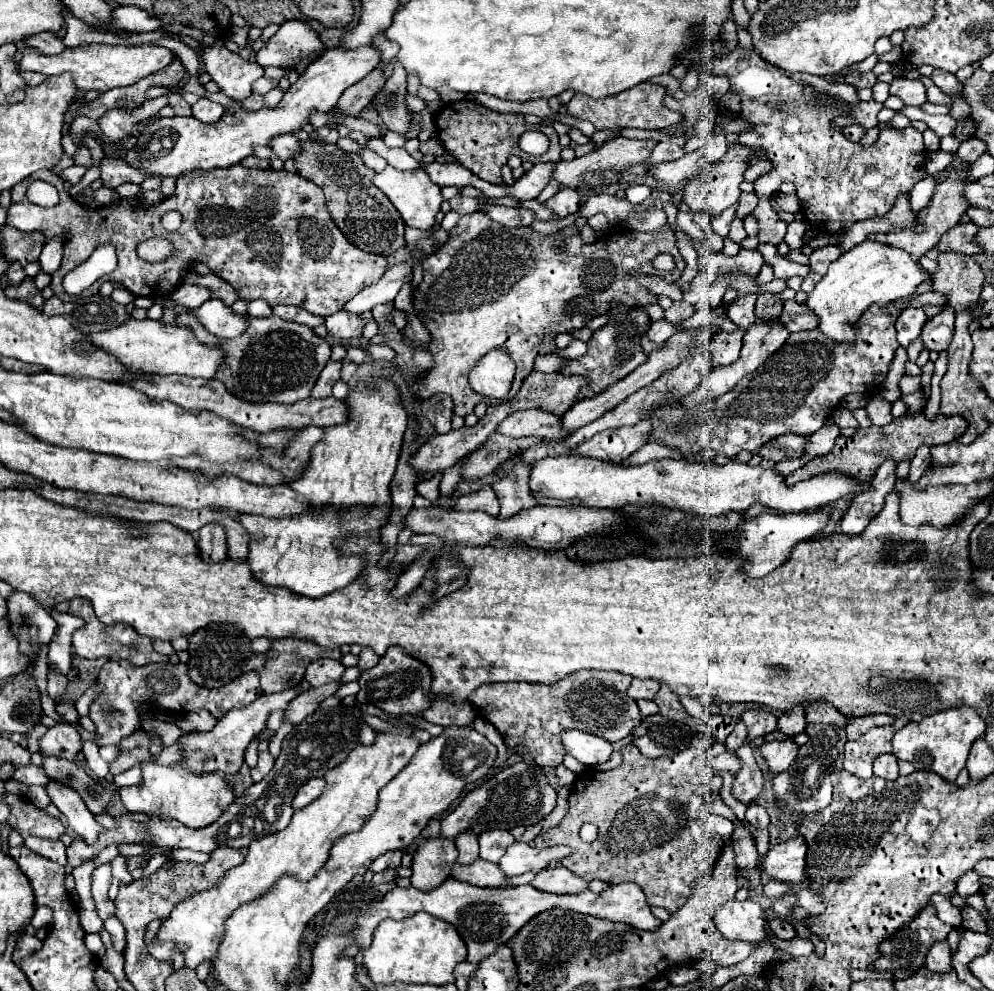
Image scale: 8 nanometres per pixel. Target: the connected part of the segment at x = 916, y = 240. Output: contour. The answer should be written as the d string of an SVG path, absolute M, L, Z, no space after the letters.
M953 164L947 168L947 174L935 174L935 180L941 182L941 184L937 186L937 190L935 190L931 202L929 202L921 212L915 214L915 222L919 224L919 232L917 232L915 228L911 228L911 230L907 230L907 228L895 228L895 230L889 232L889 234L883 234L883 232L881 232L881 234L869 234L869 240L877 240L877 242L881 242L881 244L897 246L897 248L909 252L915 262L919 262L919 258L921 258L925 252L929 252L929 250L939 242L939 238L941 238L949 228L953 228L953 226L959 222L959 218L961 218L961 216L965 214L965 210L969 208L969 204L965 202L965 198L961 198L961 190L963 190L963 180L965 180L965 176L967 176L967 170L957 168L957 166L953 166Z

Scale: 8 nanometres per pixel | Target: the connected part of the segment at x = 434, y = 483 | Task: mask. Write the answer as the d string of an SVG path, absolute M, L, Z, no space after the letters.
M439 471L430 480L420 481L416 485L418 495L427 498L431 503L436 503L440 496L439 484L444 471Z

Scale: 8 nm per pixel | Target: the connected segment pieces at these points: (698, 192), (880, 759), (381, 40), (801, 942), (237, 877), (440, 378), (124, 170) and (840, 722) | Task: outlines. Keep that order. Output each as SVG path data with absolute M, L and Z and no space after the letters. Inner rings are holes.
M737 144L725 154L725 158L715 168L703 170L697 178L693 178L693 182L687 182L687 186L683 190L683 202L689 206L689 212L695 216L699 216L699 212L709 212L711 216L717 216L723 210L727 210L729 206L733 206L741 194L739 184L743 182L743 172L747 168L749 156L757 156L757 150Z
M879 754L875 758L873 766L875 776L881 776L885 780L897 780L899 778L899 760L893 754Z
M379 34L377 42L373 46L381 52L381 64L387 64L389 60L393 60L397 56L397 44L385 42L385 34Z
M769 938L767 944L771 944L773 948L777 950L783 950L791 956L805 956L805 954L811 954L813 952L813 942L811 940L805 940L805 938L793 938L793 940L779 940L779 938Z
M377 732L377 740L373 746L357 746L357 750L351 750L349 758L341 766L325 774L325 794L317 798L317 802L311 802L309 806L305 806L305 810L297 810L285 830L253 842L249 846L245 862L227 870L225 878L215 890L205 890L179 902L173 908L171 916L163 920L155 942L173 942L185 946L183 956L185 966L189 968L197 968L203 960L213 958L213 950L217 950L217 942L221 942L223 920L241 904L265 896L285 874L295 876L301 882L309 882L327 862L333 840L345 832L361 828L361 822L365 822L365 818L377 804L379 790L395 778L395 774L417 752L417 748L419 742L407 734L395 736Z
M481 212L461 216L457 226L449 234L449 240L437 252L433 252L423 260L423 282L415 290L413 306L421 324L431 334L429 352L435 358L435 366L427 374L419 376L417 382L413 380L409 384L411 394L417 400L423 400L435 392L447 392L453 398L457 416L471 414L475 404L479 402L485 402L487 406L505 402L505 400L491 400L471 392L467 382L469 370L483 354L487 354L491 348L505 346L509 348L509 356L517 364L517 372L509 392L511 400L519 392L523 378L533 370L535 358L557 352L555 346L557 334L581 330L589 322L589 318L609 312L609 306L613 302L619 302L623 306L655 304L657 296L645 290L637 282L637 274L655 274L657 270L653 266L653 258L661 252L671 254L675 260L675 270L663 272L663 278L679 280L679 276L685 270L685 260L679 254L679 248L675 244L675 234L669 226L665 226L665 230L659 234L637 232L633 234L633 238L629 238L625 230L621 232L613 230L605 242L593 242L583 246L573 226L563 228L551 236L541 236L533 228L501 226Z
M105 156L101 160L101 180L103 180L103 186L107 186L107 188L117 188L123 182L141 184L143 178L145 178L145 174L137 172L137 168L125 164L123 158Z
M813 702L809 706L803 706L805 708L805 718L809 724L831 724L831 726L845 726L847 718L835 708L835 706L829 706L829 702Z

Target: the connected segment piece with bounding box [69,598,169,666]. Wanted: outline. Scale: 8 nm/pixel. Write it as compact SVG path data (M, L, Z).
M73 598L69 602L69 614L73 616L81 616L85 620L85 626L79 628L75 634L73 634L73 648L75 648L75 654L81 656L81 658L101 658L101 656L107 656L107 658L121 658L121 660L129 660L133 666L145 666L145 664L151 664L151 662L167 662L169 658L155 652L153 644L149 638L137 634L131 626L127 624L113 624L113 626L105 626L93 612L93 606L89 600L85 598Z

